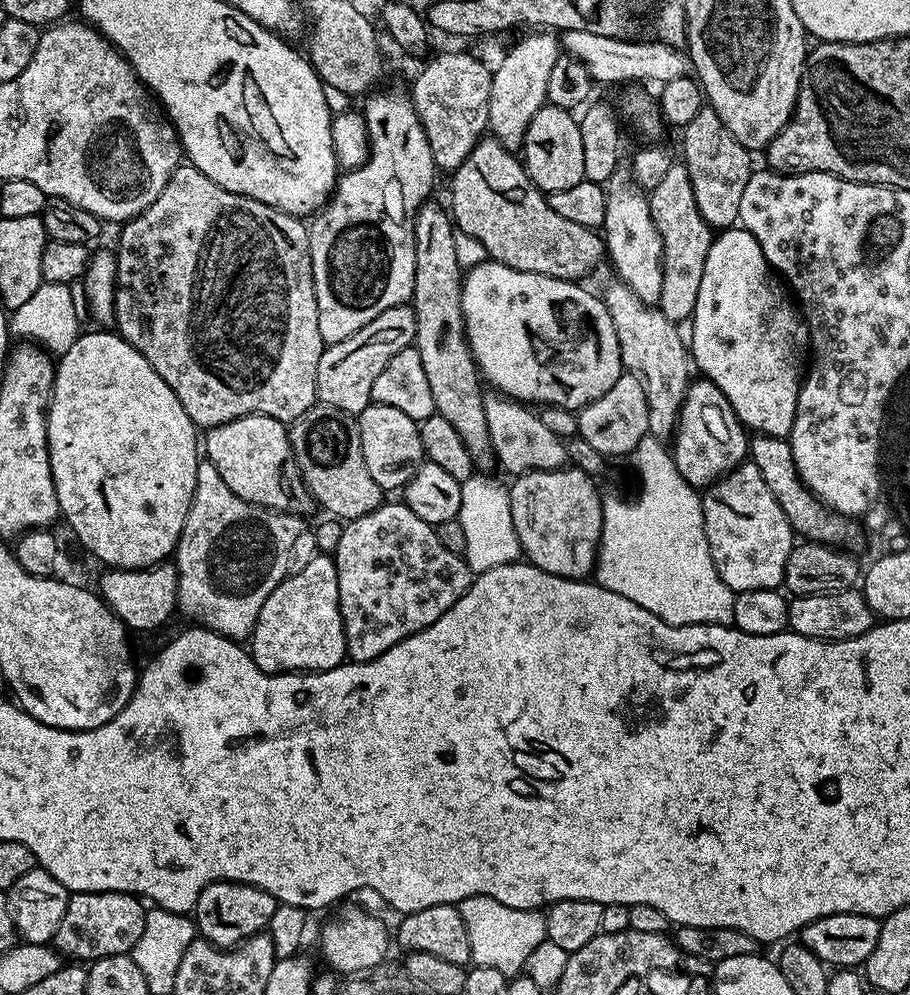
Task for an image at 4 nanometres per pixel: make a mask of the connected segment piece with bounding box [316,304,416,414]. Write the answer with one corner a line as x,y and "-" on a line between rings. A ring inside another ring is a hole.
399,304
382,310
374,322
366,322
362,330
342,338
342,342
327,345
318,358
316,375
316,399
343,412
358,414
372,403
374,381
386,370
386,362
403,348
413,347
416,338
416,312
408,304

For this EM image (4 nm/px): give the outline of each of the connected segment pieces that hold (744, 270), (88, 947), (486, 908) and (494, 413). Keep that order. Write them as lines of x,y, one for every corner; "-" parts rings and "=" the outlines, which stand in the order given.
733,226
723,229
713,239
710,254
706,254
706,270
702,270
702,286
698,286
698,302
690,317
691,324
690,356
695,367
697,364
704,371
701,373
726,394
745,429
762,436
787,437
794,426
796,399
802,383
800,348
809,347
808,323
781,277
766,262
754,234
=
73,892
68,898
66,914
62,914
62,922
58,922
52,944
61,957
76,962
123,956
131,953
141,937
146,924
145,913
145,905
128,892
=
485,896
464,899
457,905
466,924
470,939
472,964
480,967
490,966
506,977
519,975
524,969
526,958
534,948
547,939
545,930
545,913
539,909
516,911
=
488,394
484,397
484,409
495,463
512,472
513,477
523,472
554,470
569,463
565,441
560,440
558,434
552,433
531,407
503,394

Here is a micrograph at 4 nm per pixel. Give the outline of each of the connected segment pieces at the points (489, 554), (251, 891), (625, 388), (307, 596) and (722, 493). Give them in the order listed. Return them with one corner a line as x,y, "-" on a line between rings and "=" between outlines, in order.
473,474
469,480
460,481
460,493
462,502
458,519
462,522
462,530
466,537
463,557
468,563
468,569
474,574
479,574
503,564
519,561
522,553
518,534
510,518
508,488
496,480
491,480
488,474
=
214,882
198,894
194,909
196,931
216,948
235,948
252,936
267,929
270,918
274,918
277,902
266,890
258,890
253,884
238,882
=
621,374
618,382
602,394
602,398
594,398
594,402
575,413
576,431
590,446
601,453
605,458
611,456
627,457
642,438
649,435
648,423
650,410
646,406
646,394
642,382
638,378
=
312,554
295,572
296,569
285,576
270,598
262,602
262,610
252,628
250,655
253,662
269,674
325,672
345,663
348,655
335,559
328,554
=
739,464
702,492
704,533
718,578
733,594
746,590
776,590
784,583
786,558
794,546
794,533
782,506
770,494
758,466

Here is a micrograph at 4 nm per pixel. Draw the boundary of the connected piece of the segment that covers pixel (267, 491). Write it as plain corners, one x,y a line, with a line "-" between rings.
250,414
238,418
234,422
214,426
203,433
202,452
212,463
214,470
218,470
218,474
222,474
222,482
226,482
226,486
230,486
230,490
234,490
234,494
238,494
238,498
263,508
273,508
276,512
305,514
304,512
314,508
312,494
304,485
304,480
296,465
285,421
262,414

